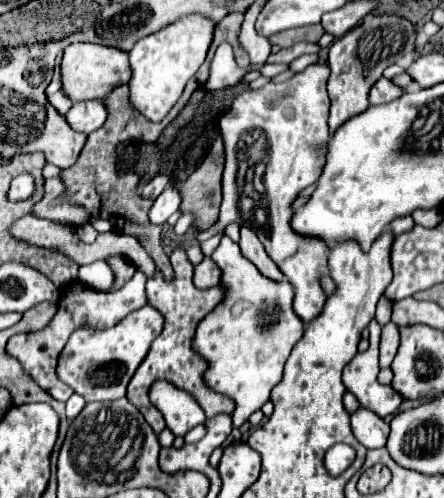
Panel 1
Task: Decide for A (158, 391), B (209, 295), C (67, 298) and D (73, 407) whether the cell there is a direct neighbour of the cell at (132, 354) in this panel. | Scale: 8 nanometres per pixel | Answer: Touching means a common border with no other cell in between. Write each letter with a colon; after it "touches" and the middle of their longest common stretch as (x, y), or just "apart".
A: apart
B: touches (149, 346)
C: touches (90, 330)
D: touches (81, 397)

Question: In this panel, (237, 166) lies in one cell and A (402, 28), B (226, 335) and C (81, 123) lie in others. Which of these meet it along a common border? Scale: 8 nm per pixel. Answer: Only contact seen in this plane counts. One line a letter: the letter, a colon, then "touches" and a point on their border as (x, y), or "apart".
A: touches (329, 97)
B: touches (292, 301)
C: apart

